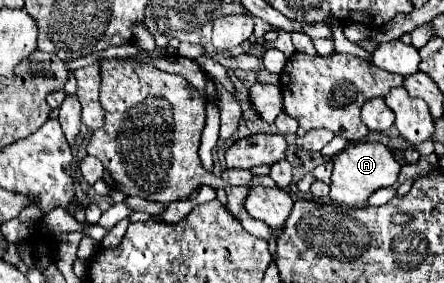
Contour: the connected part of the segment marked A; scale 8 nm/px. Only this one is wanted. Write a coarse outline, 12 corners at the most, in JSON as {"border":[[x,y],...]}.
{"border":[[382,143],[334,157],[330,199],[364,207],[400,165]]}

